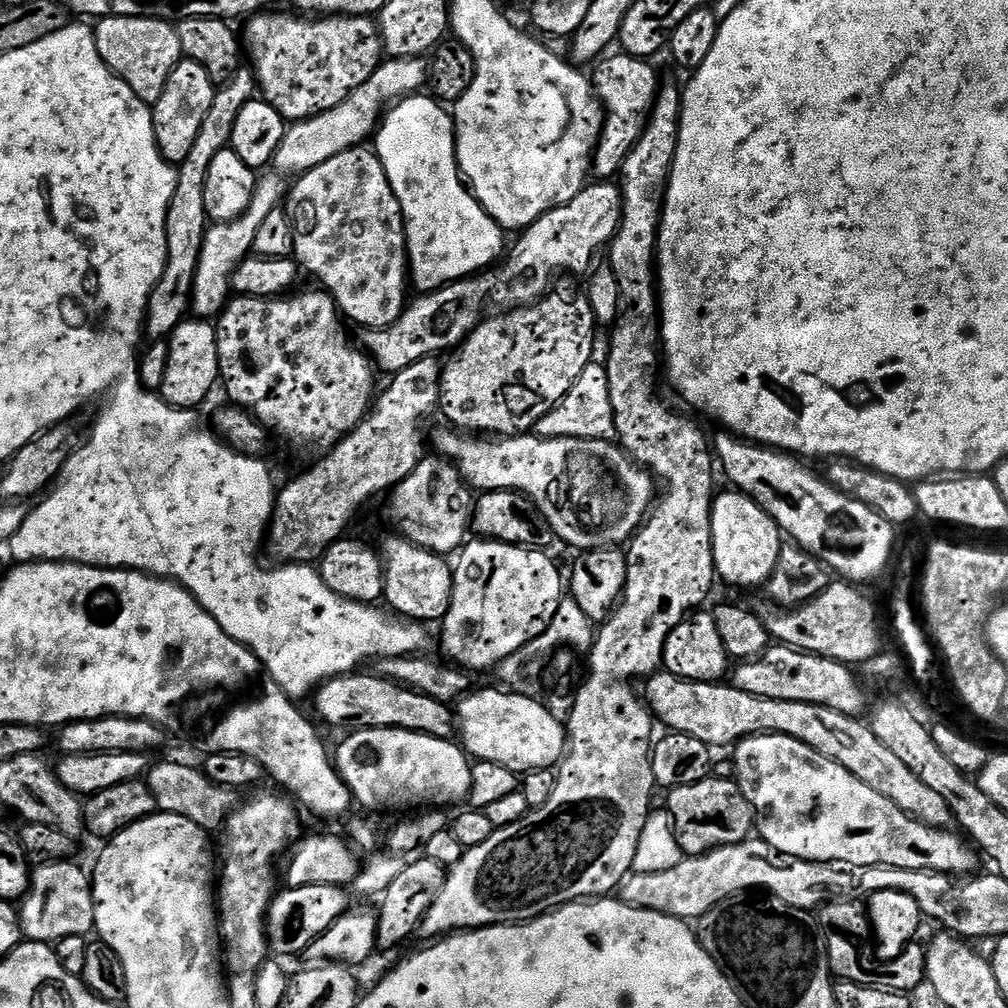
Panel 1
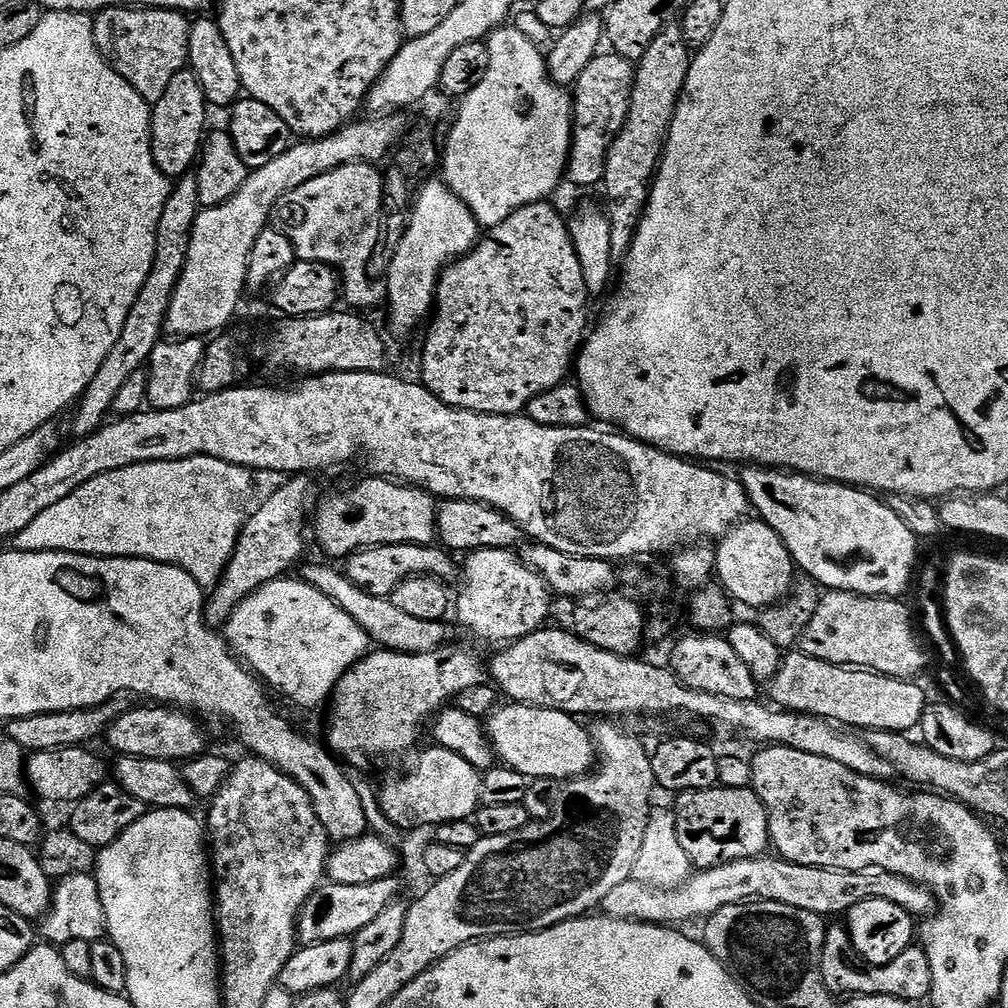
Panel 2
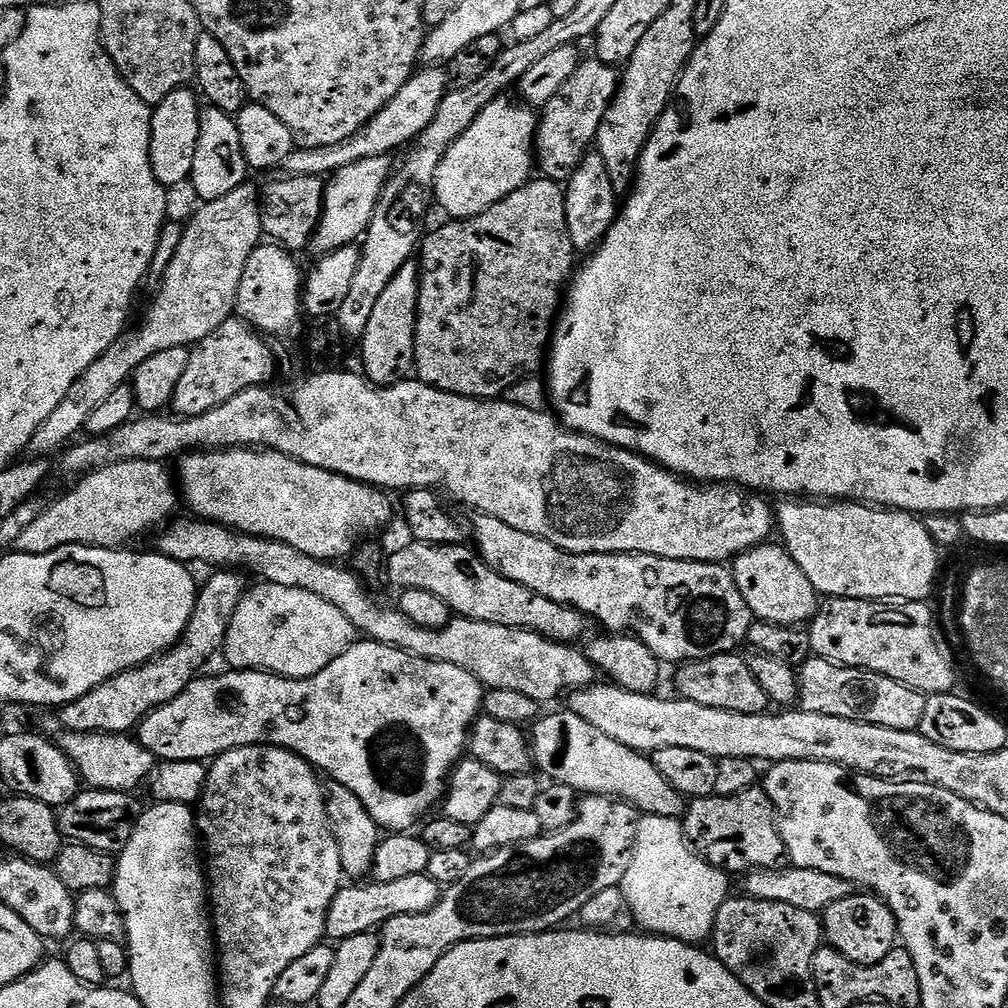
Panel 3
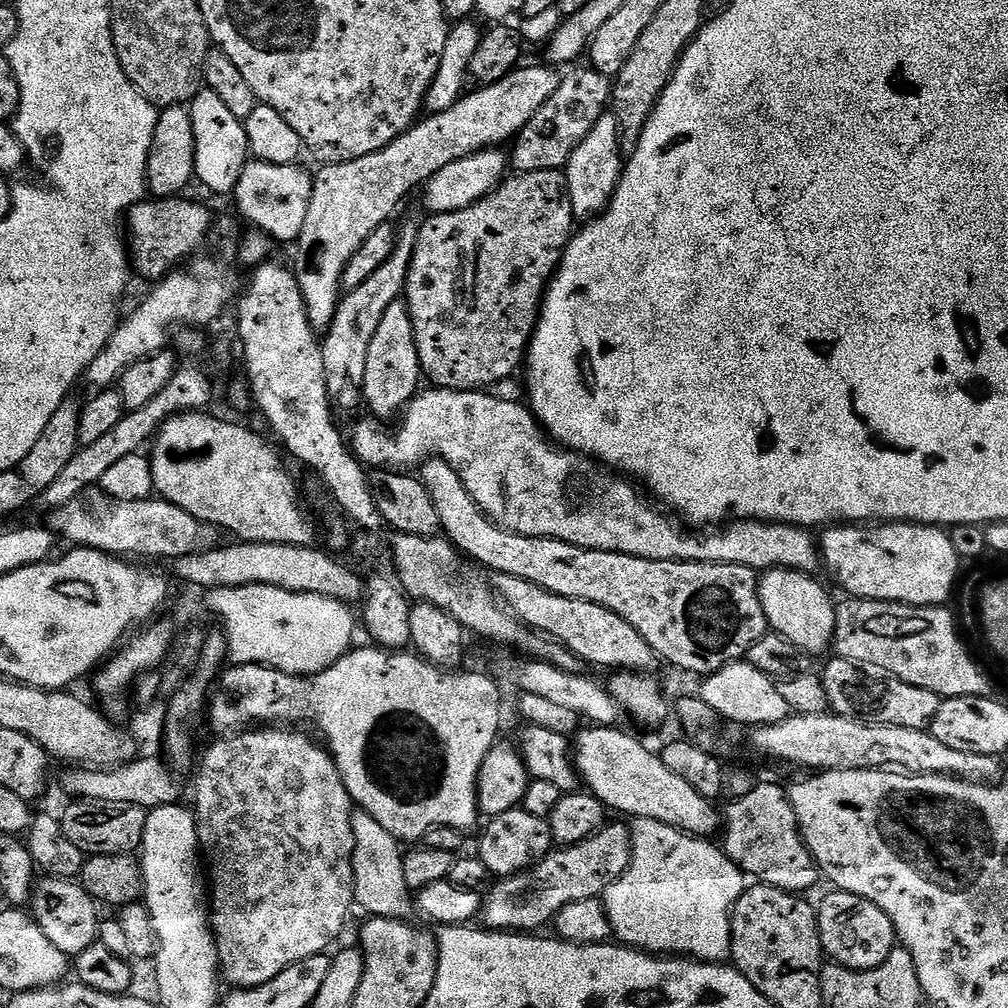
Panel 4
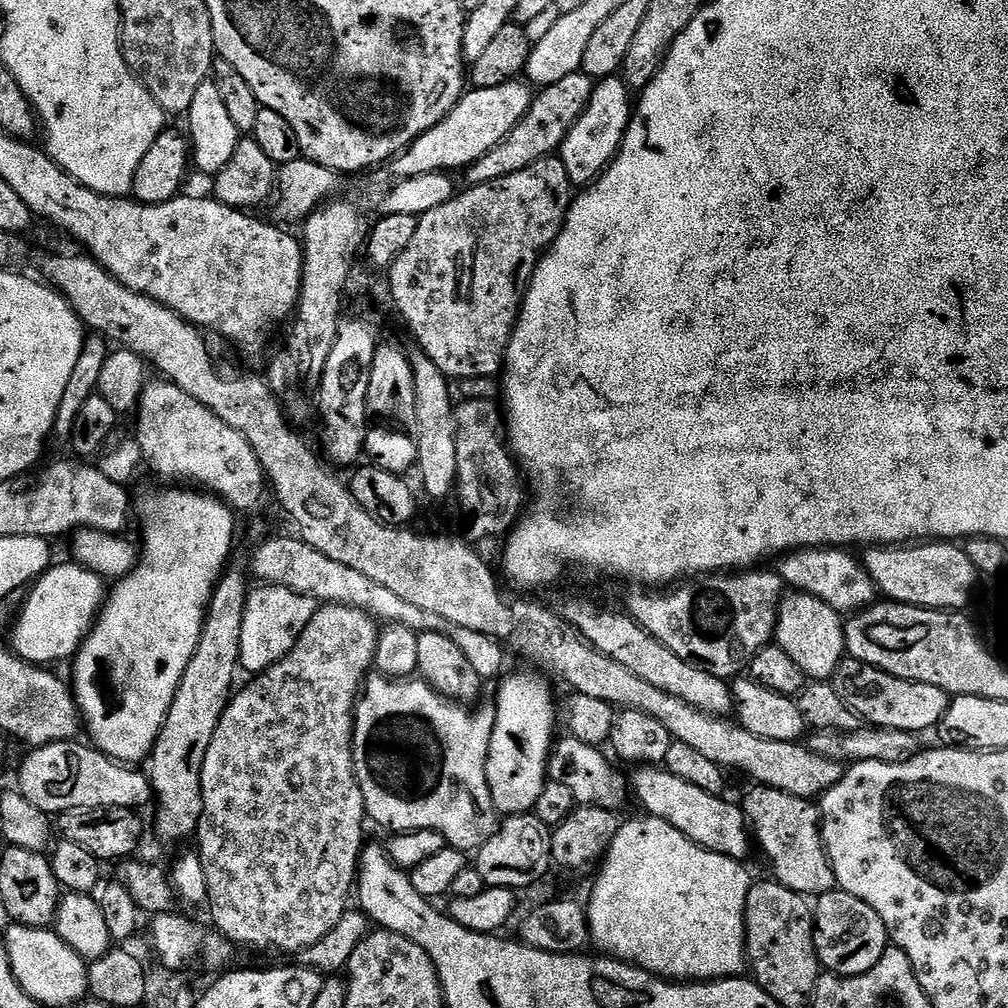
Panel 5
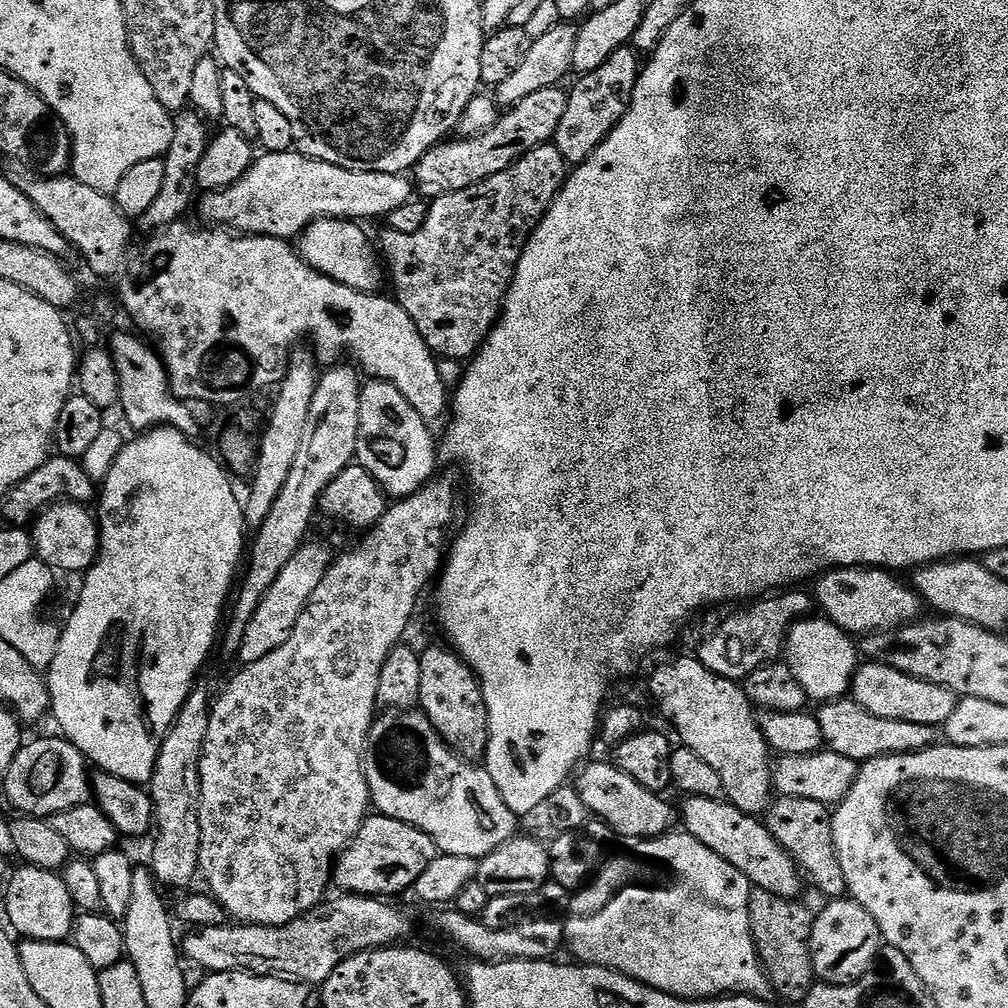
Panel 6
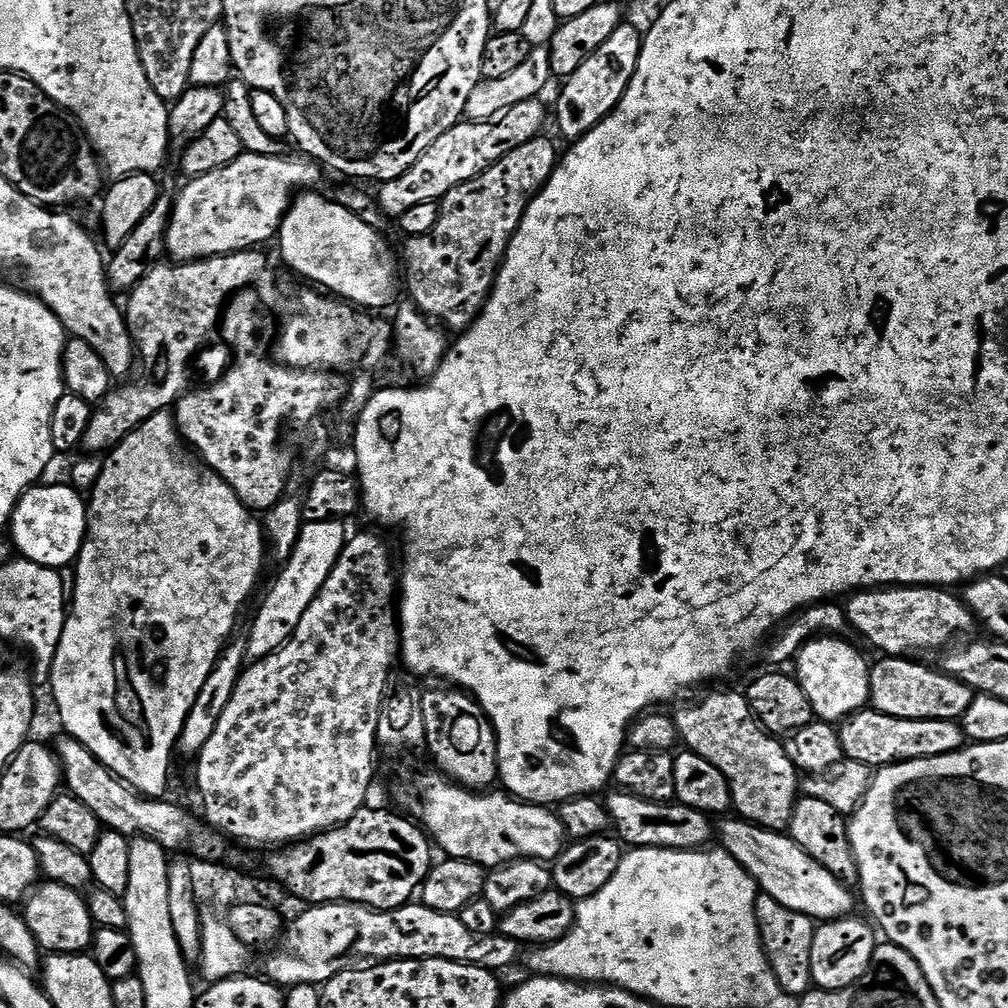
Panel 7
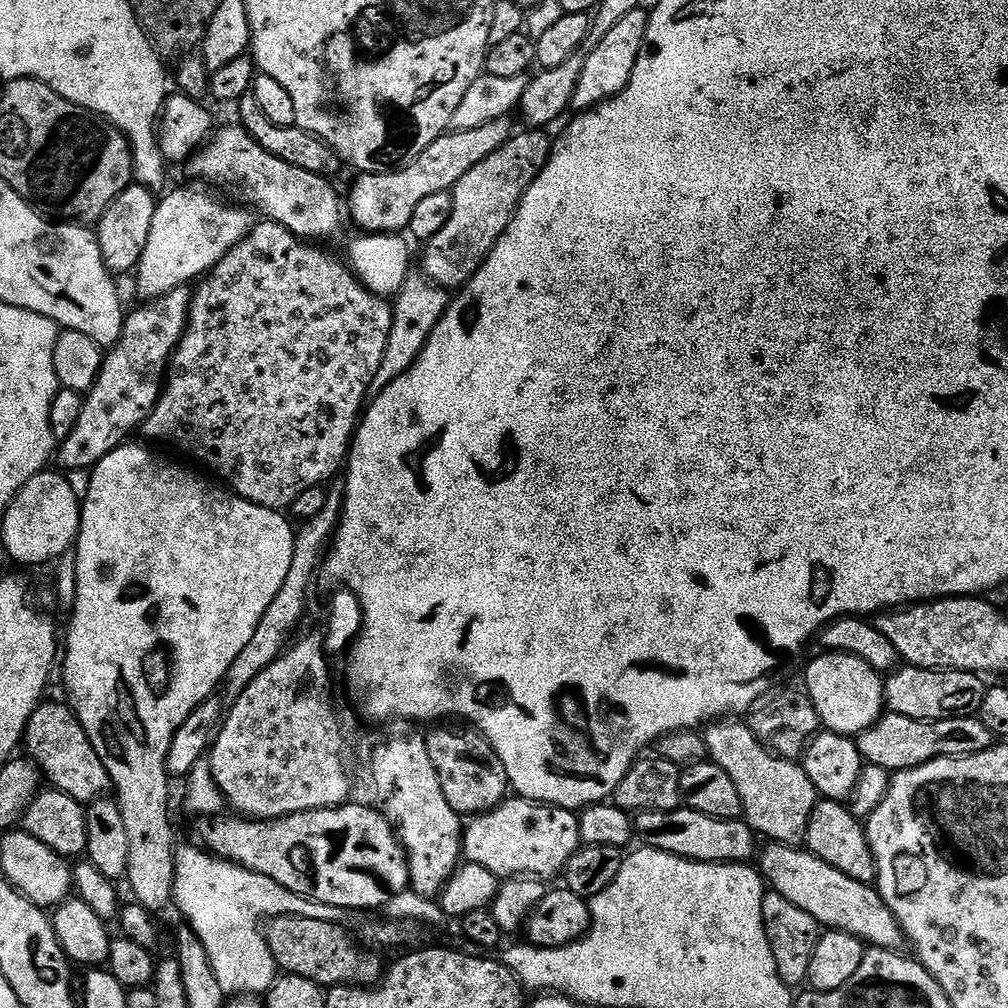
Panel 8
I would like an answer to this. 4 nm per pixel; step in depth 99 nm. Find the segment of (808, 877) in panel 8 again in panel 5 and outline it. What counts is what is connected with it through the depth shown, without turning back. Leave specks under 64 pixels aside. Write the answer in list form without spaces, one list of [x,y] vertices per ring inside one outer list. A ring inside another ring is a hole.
[[[640,766],[630,776],[630,788],[640,799],[640,804],[649,816],[657,816],[667,824],[672,824],[679,832],[686,834],[698,846],[708,848],[732,860],[747,861],[748,840],[750,844],[750,829],[745,821],[744,813],[739,803],[731,804],[723,800],[720,794],[702,790],[690,782],[682,782],[674,774],[670,774],[660,766]]]

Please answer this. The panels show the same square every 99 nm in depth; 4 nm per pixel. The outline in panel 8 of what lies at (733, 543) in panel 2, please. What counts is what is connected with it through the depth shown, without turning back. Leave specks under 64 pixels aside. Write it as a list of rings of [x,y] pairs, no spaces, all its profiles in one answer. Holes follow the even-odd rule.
[[[824,652],[819,655],[809,662],[808,669],[804,672],[803,687],[812,700],[821,725],[834,734],[853,738],[862,735],[885,715],[885,677],[866,666],[862,658],[854,658],[841,652]]]

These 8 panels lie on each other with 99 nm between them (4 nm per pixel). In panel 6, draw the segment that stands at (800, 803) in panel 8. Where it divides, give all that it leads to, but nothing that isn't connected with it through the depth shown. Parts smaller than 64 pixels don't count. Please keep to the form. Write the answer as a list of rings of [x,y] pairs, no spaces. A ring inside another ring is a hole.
[[[692,655],[658,665],[648,680],[648,688],[660,703],[661,714],[680,735],[679,743],[694,750],[694,754],[722,778],[728,803],[747,816],[759,817],[767,813],[774,796],[774,756],[760,729],[754,705],[743,687],[737,681],[714,674]]]

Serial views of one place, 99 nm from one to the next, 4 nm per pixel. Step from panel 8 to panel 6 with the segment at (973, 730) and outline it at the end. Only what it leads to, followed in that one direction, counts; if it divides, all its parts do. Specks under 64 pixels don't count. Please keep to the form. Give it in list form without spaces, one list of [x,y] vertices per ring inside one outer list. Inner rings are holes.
[[[851,698],[829,700],[817,708],[820,709],[815,709],[814,715],[818,726],[822,726],[825,745],[831,751],[857,762],[879,756],[905,756],[908,752],[923,752],[938,740],[936,728],[922,726],[918,722],[894,722],[894,718],[878,718]]]

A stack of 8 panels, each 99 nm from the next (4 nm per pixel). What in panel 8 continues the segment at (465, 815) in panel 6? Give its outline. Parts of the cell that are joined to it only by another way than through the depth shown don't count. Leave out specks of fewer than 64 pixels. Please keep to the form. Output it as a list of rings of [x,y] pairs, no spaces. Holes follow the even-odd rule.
[[[509,798],[492,812],[471,817],[462,832],[463,859],[481,864],[498,878],[535,876],[559,877],[566,862],[582,847],[580,818],[571,808],[553,808],[551,804],[534,804],[523,798]]]

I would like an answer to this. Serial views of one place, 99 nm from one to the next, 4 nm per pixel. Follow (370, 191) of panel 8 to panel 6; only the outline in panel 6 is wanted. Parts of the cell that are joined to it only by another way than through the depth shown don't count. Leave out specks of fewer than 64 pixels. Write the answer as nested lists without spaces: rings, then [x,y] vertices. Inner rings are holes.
[[[563,87],[538,90],[538,94],[530,94],[530,98],[522,98],[522,102],[518,102],[514,108],[507,109],[495,126],[480,136],[455,138],[456,140],[448,138],[435,144],[416,163],[415,191],[421,197],[435,198],[466,190],[494,174],[502,174],[502,170],[514,166],[518,158],[530,154],[530,150],[549,143],[555,137],[558,122],[562,122],[562,114],[566,114],[567,105],[568,94]]]

